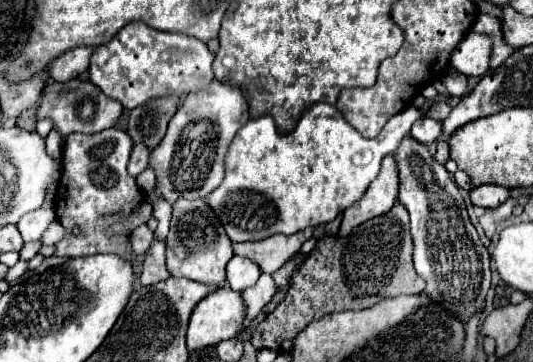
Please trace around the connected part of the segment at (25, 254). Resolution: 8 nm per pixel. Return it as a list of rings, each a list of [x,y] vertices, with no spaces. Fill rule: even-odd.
[[[39,239],[39,241],[31,241],[31,243],[25,243],[25,245],[23,245],[23,249],[19,251],[21,261],[29,261],[29,259],[33,259],[41,247],[43,247],[41,239]]]

